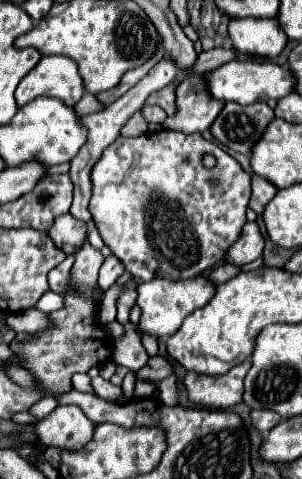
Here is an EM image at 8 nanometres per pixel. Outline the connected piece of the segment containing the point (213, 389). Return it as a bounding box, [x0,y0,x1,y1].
[183,360,251,410]

